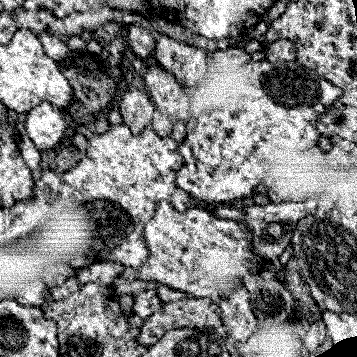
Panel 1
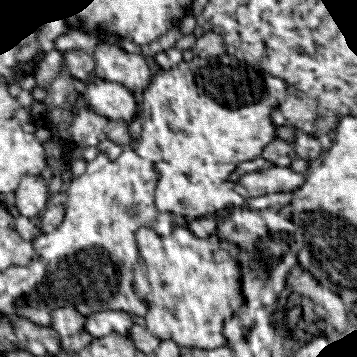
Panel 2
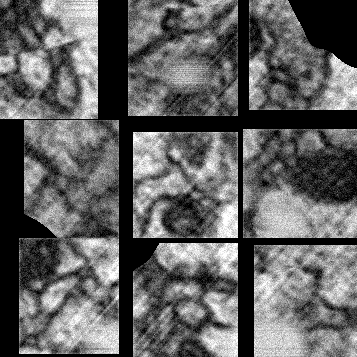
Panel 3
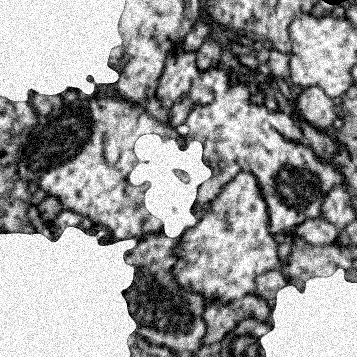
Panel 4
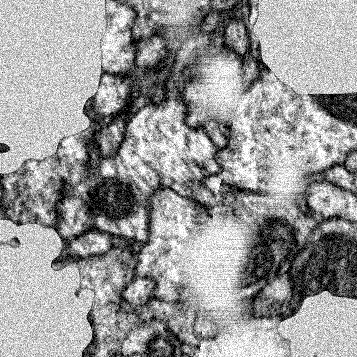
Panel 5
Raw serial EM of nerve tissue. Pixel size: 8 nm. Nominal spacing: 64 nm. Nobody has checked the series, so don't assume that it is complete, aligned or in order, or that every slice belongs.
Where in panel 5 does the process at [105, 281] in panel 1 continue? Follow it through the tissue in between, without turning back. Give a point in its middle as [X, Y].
[93, 243]

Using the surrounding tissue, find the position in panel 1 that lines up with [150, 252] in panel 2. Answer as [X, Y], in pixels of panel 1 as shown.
[160, 217]

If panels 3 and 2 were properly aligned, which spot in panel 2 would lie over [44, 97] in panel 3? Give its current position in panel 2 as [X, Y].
[31, 221]

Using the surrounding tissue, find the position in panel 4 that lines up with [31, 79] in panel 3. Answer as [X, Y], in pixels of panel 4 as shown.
[330, 112]

